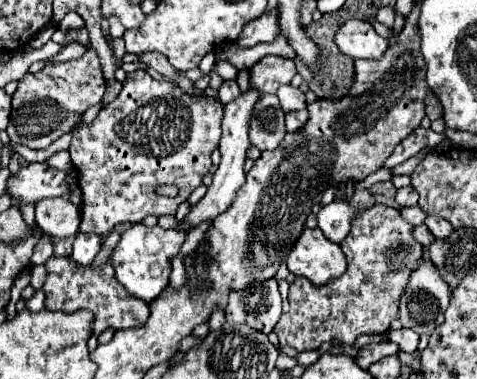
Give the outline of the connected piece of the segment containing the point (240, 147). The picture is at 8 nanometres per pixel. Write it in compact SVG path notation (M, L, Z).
M248 91L244 95L240 95L238 99L234 99L232 103L228 103L224 107L224 121L222 121L222 139L220 139L220 153L222 153L222 161L214 173L214 181L212 185L208 187L208 193L192 207L190 215L184 219L188 225L198 225L206 219L214 219L218 217L220 213L224 213L230 203L234 201L236 197L236 191L242 187L244 183L244 161L246 161L246 149L250 147L250 141L248 141L248 123L250 123L250 113L252 113L252 107L254 103L258 101L258 93L256 91Z

